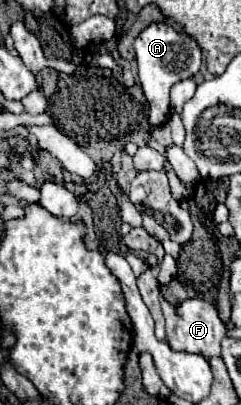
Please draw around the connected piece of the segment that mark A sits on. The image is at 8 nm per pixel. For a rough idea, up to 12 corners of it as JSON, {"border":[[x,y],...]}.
{"border":[[170,23],[134,41],[150,125],[170,117],[170,87],[202,65],[198,43]]}

